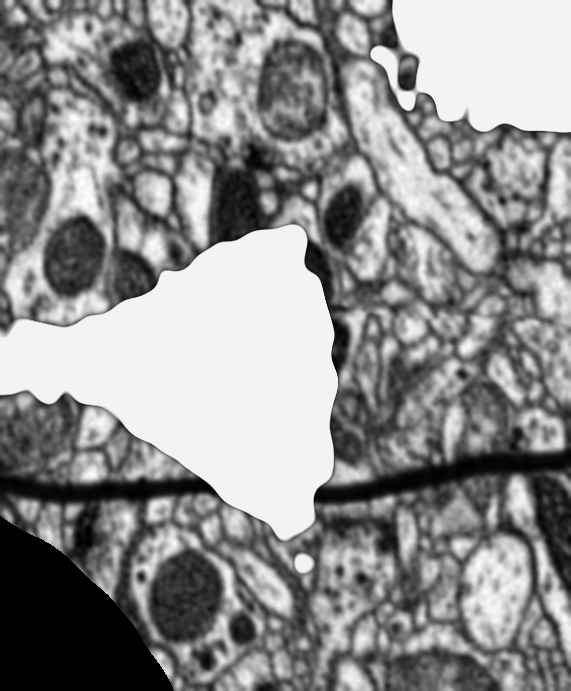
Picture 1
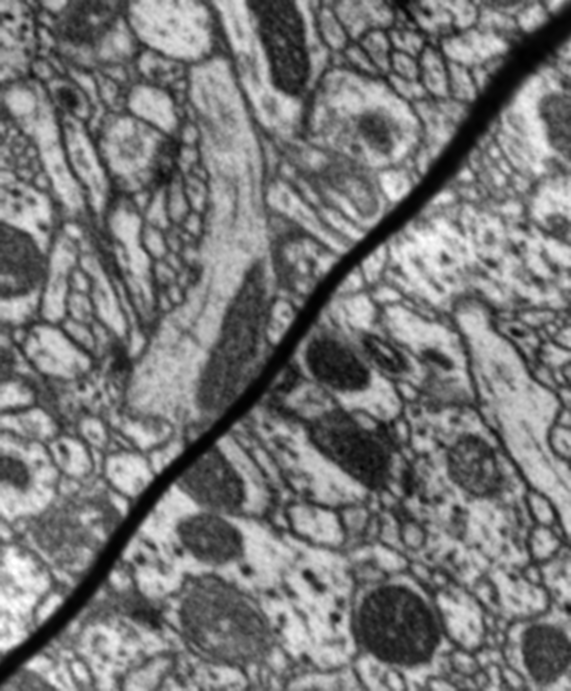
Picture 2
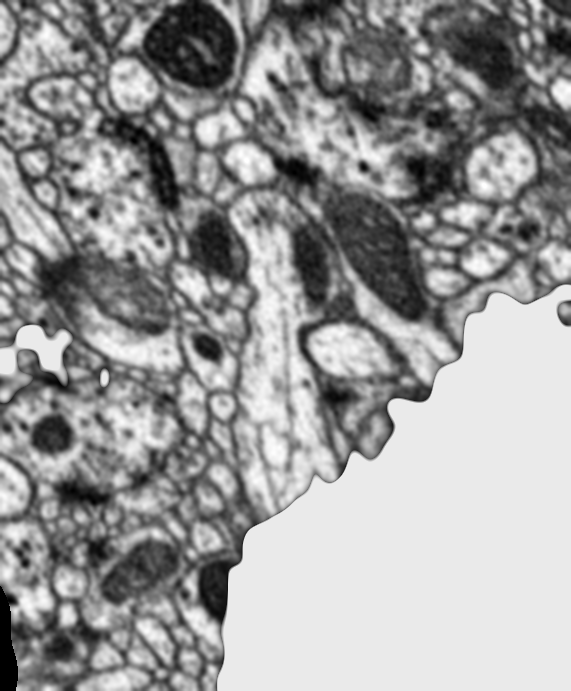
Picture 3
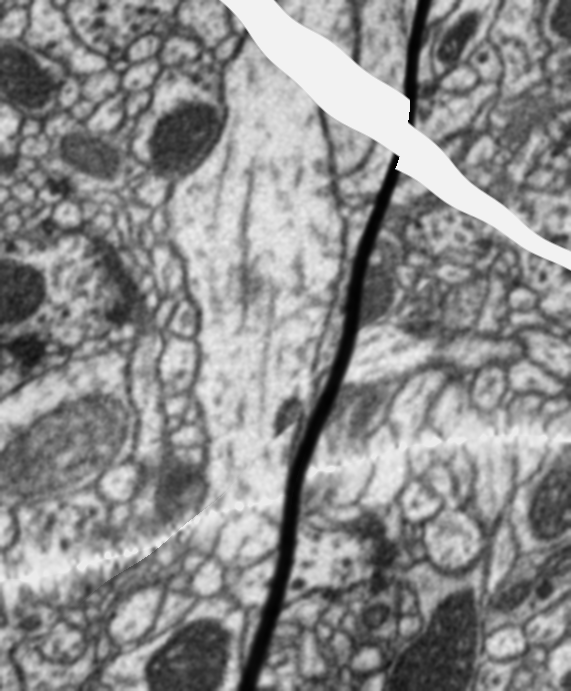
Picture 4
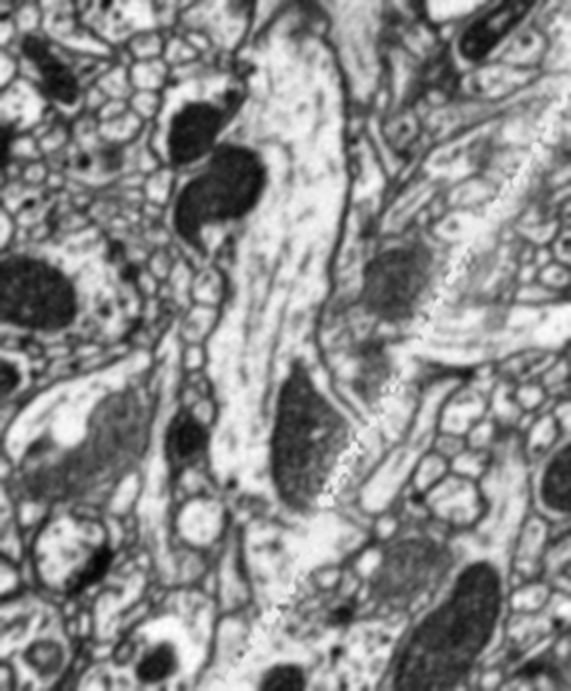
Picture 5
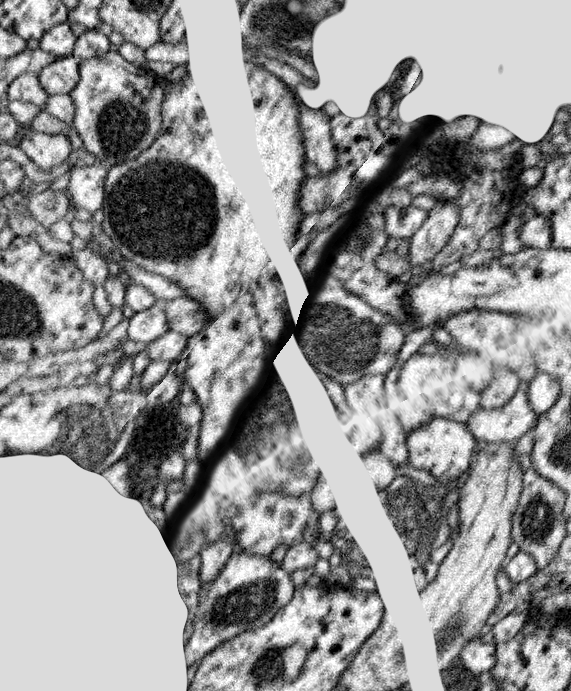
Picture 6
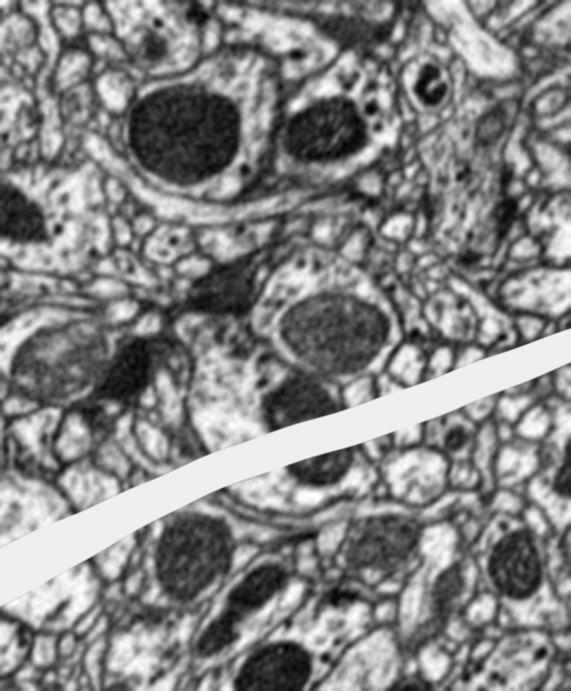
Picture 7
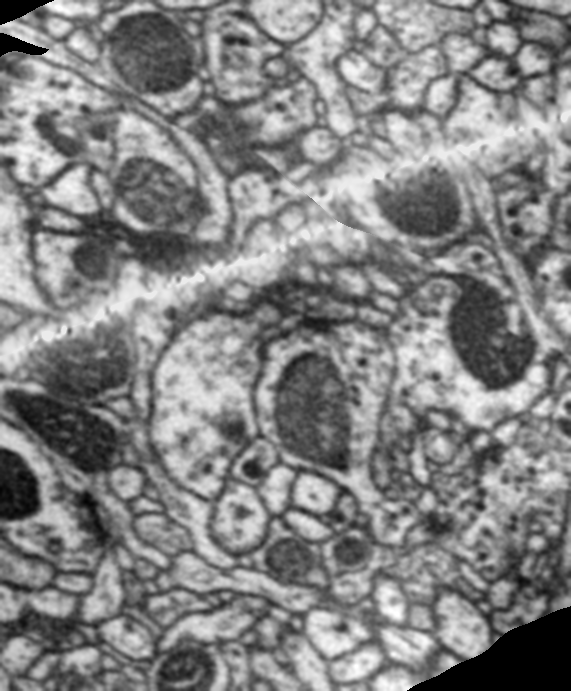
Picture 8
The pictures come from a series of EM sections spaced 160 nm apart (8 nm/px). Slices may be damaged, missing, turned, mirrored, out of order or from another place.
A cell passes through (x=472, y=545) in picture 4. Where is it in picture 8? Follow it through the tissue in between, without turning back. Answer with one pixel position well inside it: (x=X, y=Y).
(x=238, y=522)

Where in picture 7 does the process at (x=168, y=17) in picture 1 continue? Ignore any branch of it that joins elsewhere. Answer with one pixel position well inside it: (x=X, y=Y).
(x=93, y=494)

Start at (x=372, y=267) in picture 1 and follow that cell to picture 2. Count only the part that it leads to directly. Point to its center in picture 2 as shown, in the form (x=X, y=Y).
(x=442, y=350)

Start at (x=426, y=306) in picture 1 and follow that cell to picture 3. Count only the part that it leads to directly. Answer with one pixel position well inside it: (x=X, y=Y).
(x=191, y=402)

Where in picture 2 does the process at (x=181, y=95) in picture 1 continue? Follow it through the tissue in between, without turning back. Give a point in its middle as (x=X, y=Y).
(x=304, y=590)

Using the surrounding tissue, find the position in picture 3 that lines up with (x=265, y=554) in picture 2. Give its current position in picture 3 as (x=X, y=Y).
(x=317, y=132)

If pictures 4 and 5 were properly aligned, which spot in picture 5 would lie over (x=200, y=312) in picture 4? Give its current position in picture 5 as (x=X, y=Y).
(x=219, y=278)

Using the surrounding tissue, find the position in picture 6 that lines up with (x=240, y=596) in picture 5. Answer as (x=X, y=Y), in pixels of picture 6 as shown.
(x=216, y=555)

